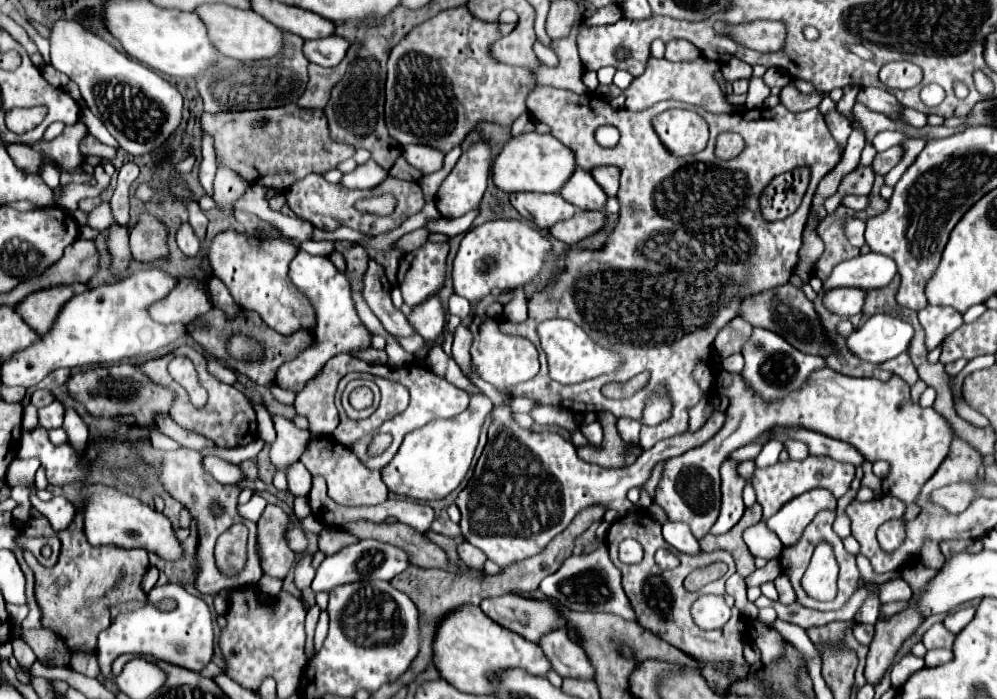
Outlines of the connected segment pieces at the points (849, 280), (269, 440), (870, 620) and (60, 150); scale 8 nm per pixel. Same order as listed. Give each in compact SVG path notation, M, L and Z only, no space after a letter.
M870 251L868 255L858 255L848 259L832 271L824 289L834 287L860 287L860 289L880 289L886 287L896 275L896 263L890 257Z
M252 403L252 405L254 405L256 415L258 415L258 433L260 433L260 439L266 445L272 445L276 441L276 429L274 429L274 423L270 419L270 413L264 407L256 405L256 403Z
M869 583L866 586L871 591L870 595L864 602L864 605L862 605L858 613L855 615L854 619L858 623L875 625L878 620L880 610L879 607L881 606L879 596L875 592L877 585L874 583Z
M78 121L74 125L66 125L62 135L58 135L50 143L38 145L38 149L44 149L48 155L52 155L60 169L78 169L84 163L84 153L80 151L80 143L86 135L88 135L86 125Z

